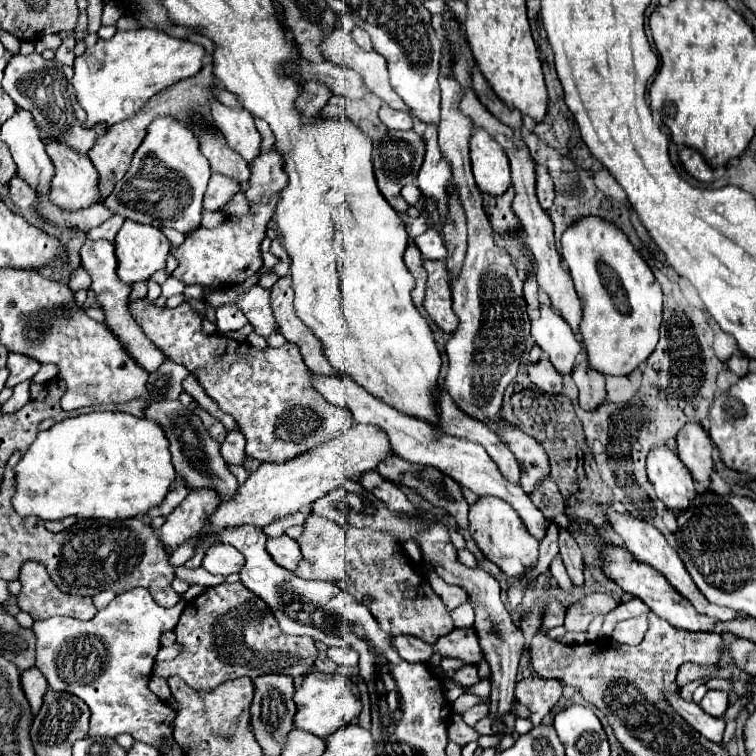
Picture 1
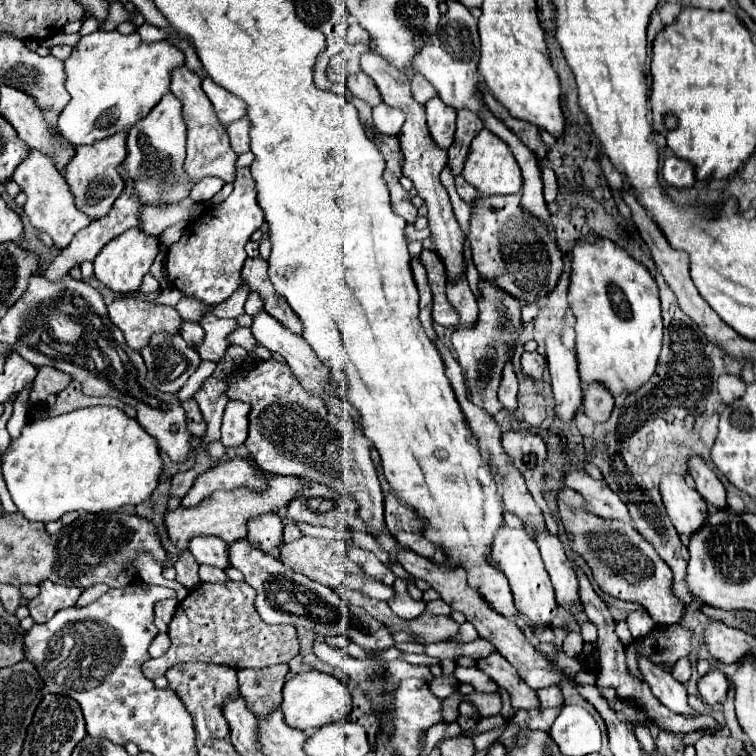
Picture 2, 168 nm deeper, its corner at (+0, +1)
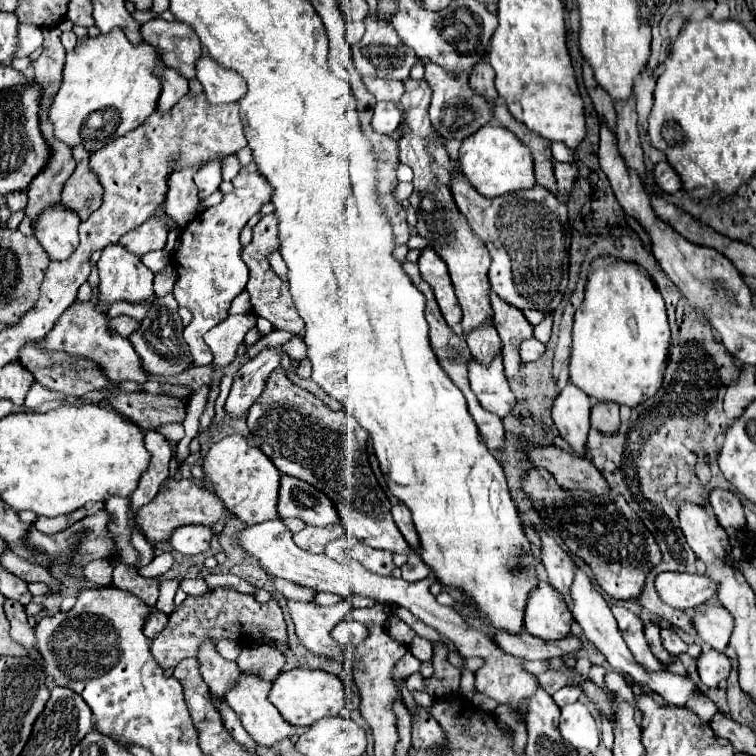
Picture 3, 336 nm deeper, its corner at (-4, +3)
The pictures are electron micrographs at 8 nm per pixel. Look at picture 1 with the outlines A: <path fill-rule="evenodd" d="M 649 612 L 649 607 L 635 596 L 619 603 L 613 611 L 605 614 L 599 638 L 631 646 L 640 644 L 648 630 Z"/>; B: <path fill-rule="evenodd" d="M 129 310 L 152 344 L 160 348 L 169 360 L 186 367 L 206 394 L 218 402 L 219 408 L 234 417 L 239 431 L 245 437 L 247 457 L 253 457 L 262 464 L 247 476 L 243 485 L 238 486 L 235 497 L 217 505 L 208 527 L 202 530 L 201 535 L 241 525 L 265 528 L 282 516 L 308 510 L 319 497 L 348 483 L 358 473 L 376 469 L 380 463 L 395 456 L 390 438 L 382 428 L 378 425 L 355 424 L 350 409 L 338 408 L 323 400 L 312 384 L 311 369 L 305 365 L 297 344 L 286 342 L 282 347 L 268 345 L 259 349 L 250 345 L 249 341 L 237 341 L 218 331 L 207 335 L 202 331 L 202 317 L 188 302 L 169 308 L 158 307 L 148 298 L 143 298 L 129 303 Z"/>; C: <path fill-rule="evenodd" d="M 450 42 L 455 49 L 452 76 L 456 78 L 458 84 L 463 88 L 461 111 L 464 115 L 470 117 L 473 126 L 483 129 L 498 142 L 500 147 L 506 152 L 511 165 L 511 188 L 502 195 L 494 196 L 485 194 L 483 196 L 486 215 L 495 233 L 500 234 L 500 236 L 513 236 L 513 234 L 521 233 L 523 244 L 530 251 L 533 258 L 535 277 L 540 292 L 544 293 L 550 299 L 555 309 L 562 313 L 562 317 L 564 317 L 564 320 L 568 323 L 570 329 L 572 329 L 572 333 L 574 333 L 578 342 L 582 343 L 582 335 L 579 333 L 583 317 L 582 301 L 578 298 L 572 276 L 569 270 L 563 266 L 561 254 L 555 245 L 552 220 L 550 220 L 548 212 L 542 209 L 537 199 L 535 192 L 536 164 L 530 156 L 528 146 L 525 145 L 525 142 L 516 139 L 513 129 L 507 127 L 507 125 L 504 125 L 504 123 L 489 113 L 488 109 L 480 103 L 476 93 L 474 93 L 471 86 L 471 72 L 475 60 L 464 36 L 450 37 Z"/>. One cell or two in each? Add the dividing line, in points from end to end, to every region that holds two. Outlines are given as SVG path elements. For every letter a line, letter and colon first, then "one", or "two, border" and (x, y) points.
A: two, border (648, 612), (620, 620), (610, 633), (610, 638)
B: two, border (354, 423), (342, 434), (291, 459), (280, 463), (261, 463)
C: two, border (511, 186), (514, 187), (511, 209), (520, 221), (521, 233)

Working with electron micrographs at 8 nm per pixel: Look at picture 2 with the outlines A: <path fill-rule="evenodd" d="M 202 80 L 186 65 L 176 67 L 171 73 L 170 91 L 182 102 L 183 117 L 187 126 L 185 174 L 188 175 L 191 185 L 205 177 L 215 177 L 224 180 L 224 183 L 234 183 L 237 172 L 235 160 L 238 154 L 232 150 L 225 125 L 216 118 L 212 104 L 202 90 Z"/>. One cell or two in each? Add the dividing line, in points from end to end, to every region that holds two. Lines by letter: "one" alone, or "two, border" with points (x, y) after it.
A: one

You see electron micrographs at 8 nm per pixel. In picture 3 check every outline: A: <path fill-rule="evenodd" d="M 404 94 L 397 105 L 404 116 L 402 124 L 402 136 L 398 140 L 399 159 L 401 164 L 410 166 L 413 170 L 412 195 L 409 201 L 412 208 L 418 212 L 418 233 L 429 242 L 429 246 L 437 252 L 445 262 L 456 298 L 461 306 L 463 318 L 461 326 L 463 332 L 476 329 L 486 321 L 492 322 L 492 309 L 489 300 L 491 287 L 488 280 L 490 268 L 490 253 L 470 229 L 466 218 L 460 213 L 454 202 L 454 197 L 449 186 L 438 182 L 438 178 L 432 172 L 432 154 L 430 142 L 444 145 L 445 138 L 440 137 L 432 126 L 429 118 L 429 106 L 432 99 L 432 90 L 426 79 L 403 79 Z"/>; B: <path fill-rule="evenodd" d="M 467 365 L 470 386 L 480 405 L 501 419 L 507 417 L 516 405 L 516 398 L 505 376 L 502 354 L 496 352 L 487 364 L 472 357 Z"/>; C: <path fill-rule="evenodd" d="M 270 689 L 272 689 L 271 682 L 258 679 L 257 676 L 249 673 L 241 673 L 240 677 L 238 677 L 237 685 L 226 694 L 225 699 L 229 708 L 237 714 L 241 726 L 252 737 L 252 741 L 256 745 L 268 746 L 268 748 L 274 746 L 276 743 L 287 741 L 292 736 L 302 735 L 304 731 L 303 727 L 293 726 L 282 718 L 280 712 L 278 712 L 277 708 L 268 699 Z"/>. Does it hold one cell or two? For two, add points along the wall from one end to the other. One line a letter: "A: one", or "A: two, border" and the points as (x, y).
A: one
B: one
C: one

